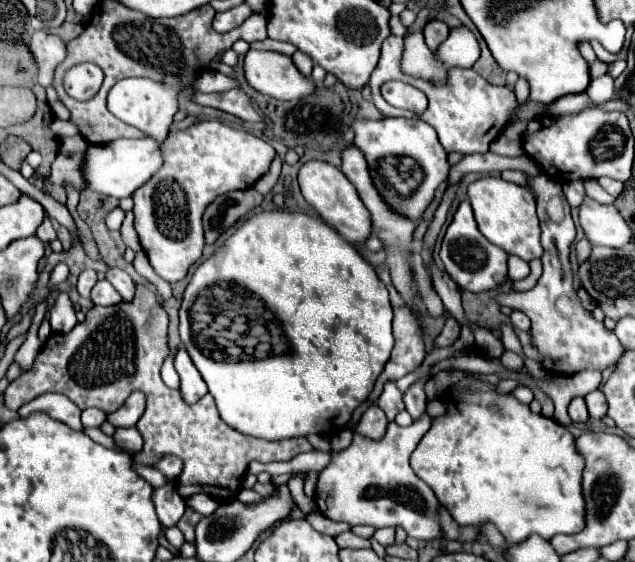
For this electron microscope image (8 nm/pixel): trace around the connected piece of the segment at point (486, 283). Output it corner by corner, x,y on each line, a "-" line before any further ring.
461,201
459,209
455,211
453,221
447,227
447,233
443,237
439,255
445,265
445,271
465,291
481,293
487,289
497,289
499,285
503,285
507,281
507,253
501,251
501,247
489,243
481,235
481,231
477,229
477,221
473,217
473,209
471,209
469,201

